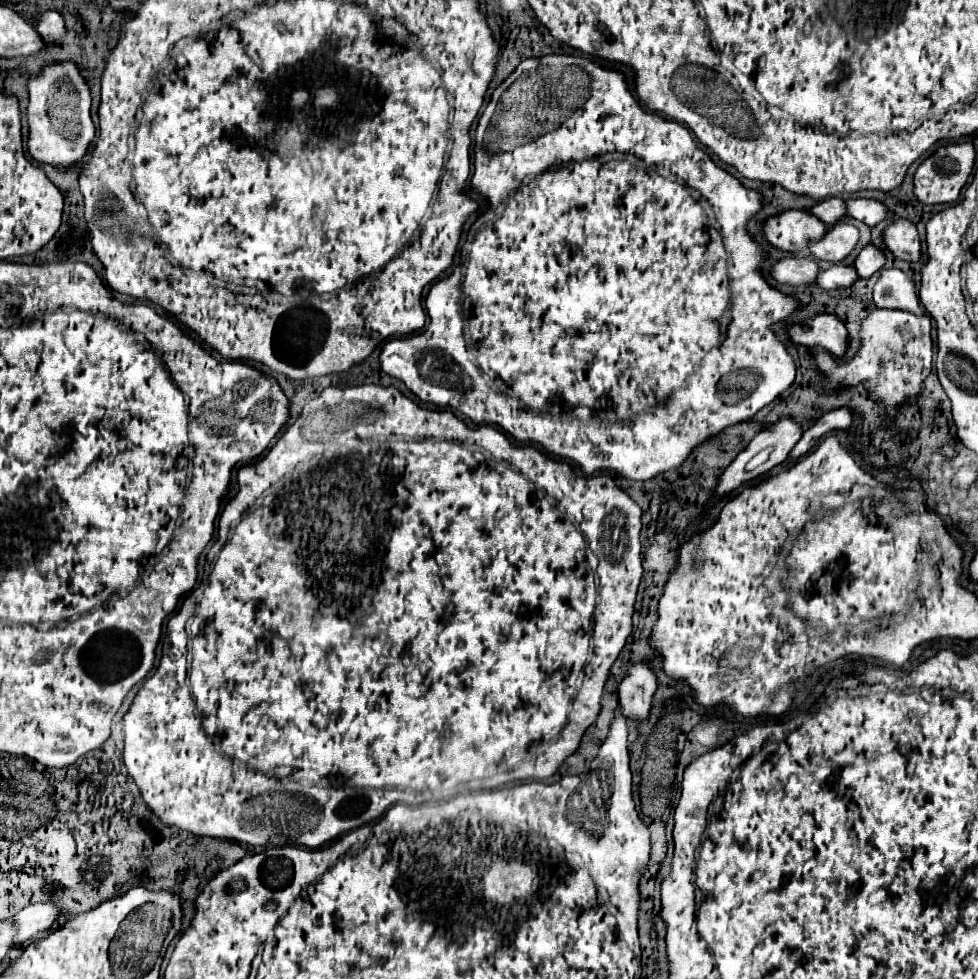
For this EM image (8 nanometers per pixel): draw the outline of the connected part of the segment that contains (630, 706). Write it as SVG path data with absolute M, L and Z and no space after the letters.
M649 662L631 664L619 684L619 706L627 720L643 722L651 710L651 698L657 690L657 676Z

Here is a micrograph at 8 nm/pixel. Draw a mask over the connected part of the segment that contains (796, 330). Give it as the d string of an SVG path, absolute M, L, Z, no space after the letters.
M817 314L811 320L793 324L787 328L787 334L793 344L815 346L831 352L833 356L843 356L847 350L847 330L833 314Z

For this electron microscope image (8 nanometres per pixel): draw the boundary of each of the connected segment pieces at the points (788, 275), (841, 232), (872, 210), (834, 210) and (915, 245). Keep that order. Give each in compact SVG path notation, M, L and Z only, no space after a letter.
M787 256L775 262L769 270L769 274L779 282L779 284L789 284L789 286L801 286L801 284L811 284L815 280L815 274L819 272L817 264L809 258L801 256Z
M835 224L831 226L825 236L817 242L811 242L807 248L817 260L825 262L841 262L857 244L859 232L851 224Z
M865 198L845 200L845 210L847 210L849 218L859 220L867 226L875 226L881 220L885 220L887 216L891 216L891 210L885 204L881 204L877 200L865 200Z
M827 198L811 208L807 208L805 212L813 214L815 218L819 218L825 224L835 224L839 218L843 218L843 200L841 198Z
M895 218L885 230L883 230L883 242L889 252L893 252L895 258L917 262L921 258L921 242L915 230L915 224L911 224L905 218Z

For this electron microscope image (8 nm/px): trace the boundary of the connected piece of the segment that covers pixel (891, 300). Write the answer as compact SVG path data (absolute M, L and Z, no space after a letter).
M883 268L879 272L879 278L873 286L873 302L877 308L907 310L915 316L923 314L913 278L899 268Z

